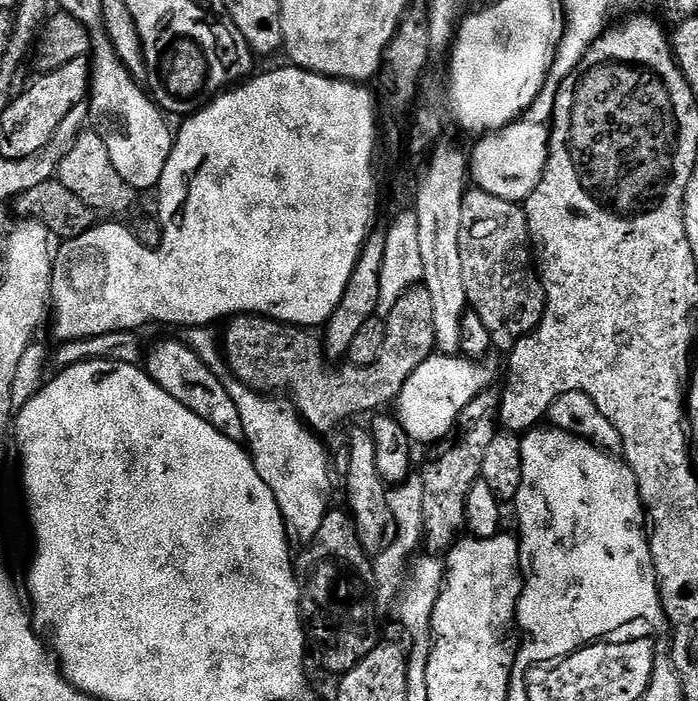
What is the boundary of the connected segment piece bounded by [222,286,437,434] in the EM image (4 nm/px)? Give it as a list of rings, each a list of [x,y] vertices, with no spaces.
[[[417,286],[398,299],[384,320],[386,326],[386,342],[382,342],[382,354],[378,354],[378,362],[370,366],[358,367],[347,362],[339,366],[330,366],[324,354],[324,345],[316,340],[311,331],[297,328],[290,324],[282,324],[279,320],[270,320],[266,316],[245,314],[233,316],[227,321],[224,336],[222,332],[222,356],[226,361],[227,371],[233,377],[255,392],[265,394],[283,394],[296,409],[301,420],[317,434],[332,432],[343,420],[351,416],[360,416],[363,412],[375,413],[383,404],[391,405],[400,395],[402,386],[406,386],[406,378],[426,362],[437,351],[434,334],[434,302],[430,302],[427,288]]]

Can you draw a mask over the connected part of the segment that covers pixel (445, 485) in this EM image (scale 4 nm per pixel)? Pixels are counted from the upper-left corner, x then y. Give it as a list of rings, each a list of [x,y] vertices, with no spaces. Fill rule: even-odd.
[[[485,390],[462,410],[458,421],[460,441],[453,448],[448,448],[437,460],[432,460],[424,468],[424,538],[423,543],[429,549],[447,550],[461,539],[465,531],[467,518],[467,498],[471,487],[480,479],[482,458],[486,458],[486,446],[494,442],[498,431],[499,395],[492,390]]]

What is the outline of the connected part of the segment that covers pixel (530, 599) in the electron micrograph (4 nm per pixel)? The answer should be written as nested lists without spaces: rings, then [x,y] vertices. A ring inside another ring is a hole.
[[[537,426],[530,432],[523,433],[520,449],[522,450],[522,486],[518,486],[518,494],[514,501],[516,520],[520,523],[518,539],[520,541],[520,569],[524,572],[524,589],[520,601],[516,603],[516,623],[519,631],[525,637],[529,634],[544,634],[544,636],[558,636],[560,650],[571,652],[583,648],[586,644],[612,638],[620,628],[623,620],[661,620],[665,619],[664,607],[660,601],[660,588],[656,584],[656,567],[652,561],[652,545],[650,532],[646,527],[646,513],[644,504],[638,494],[638,482],[619,455],[606,452],[591,440],[583,436],[575,436],[572,432],[565,432],[563,427],[544,428]]]

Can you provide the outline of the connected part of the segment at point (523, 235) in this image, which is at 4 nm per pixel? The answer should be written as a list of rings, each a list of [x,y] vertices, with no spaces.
[[[468,190],[464,193],[464,201],[462,202],[462,230],[460,231],[460,249],[462,250],[462,274],[468,279],[468,302],[471,311],[478,314],[478,318],[482,318],[482,322],[486,322],[486,330],[490,330],[490,338],[492,339],[493,349],[501,348],[504,354],[511,352],[514,345],[523,338],[529,336],[542,322],[544,317],[544,307],[546,306],[546,298],[544,297],[544,287],[540,281],[540,274],[537,265],[534,263],[534,249],[532,241],[528,235],[528,219],[524,213],[523,207],[515,200],[507,200],[506,198],[494,198],[494,194],[486,194],[479,190]]]

